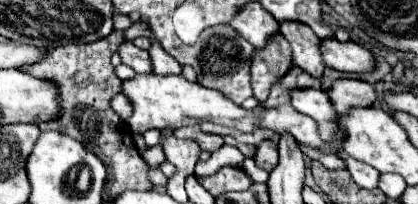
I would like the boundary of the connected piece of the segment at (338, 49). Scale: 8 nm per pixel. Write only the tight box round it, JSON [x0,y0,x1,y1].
[320,38,374,72]

